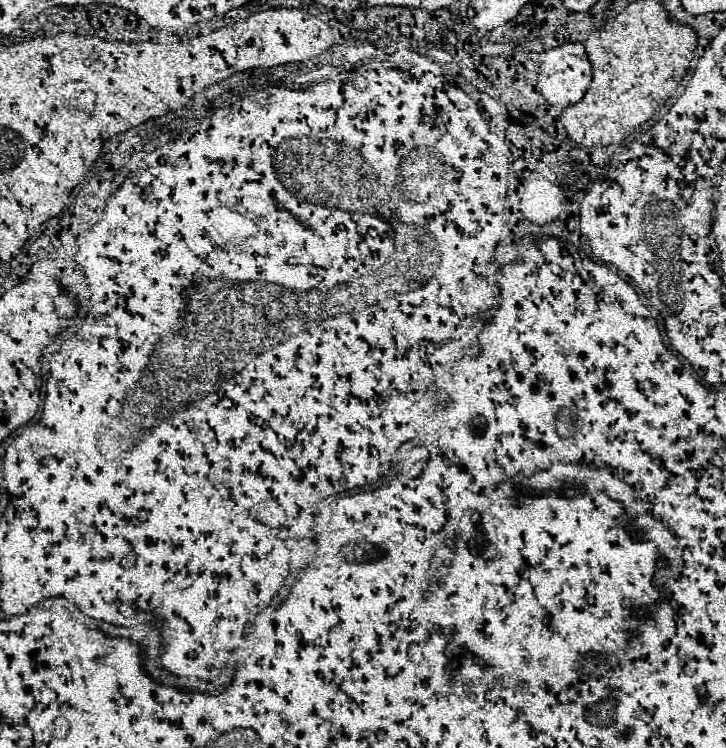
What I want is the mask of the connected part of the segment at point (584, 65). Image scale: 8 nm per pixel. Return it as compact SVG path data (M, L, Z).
M566 43L566 45L554 47L546 53L546 57L540 65L540 71L538 71L536 87L548 105L552 105L558 111L564 111L566 107L576 105L584 97L584 93L590 85L590 73L592 73L592 69L590 69L590 63L588 63L582 47L578 43Z

